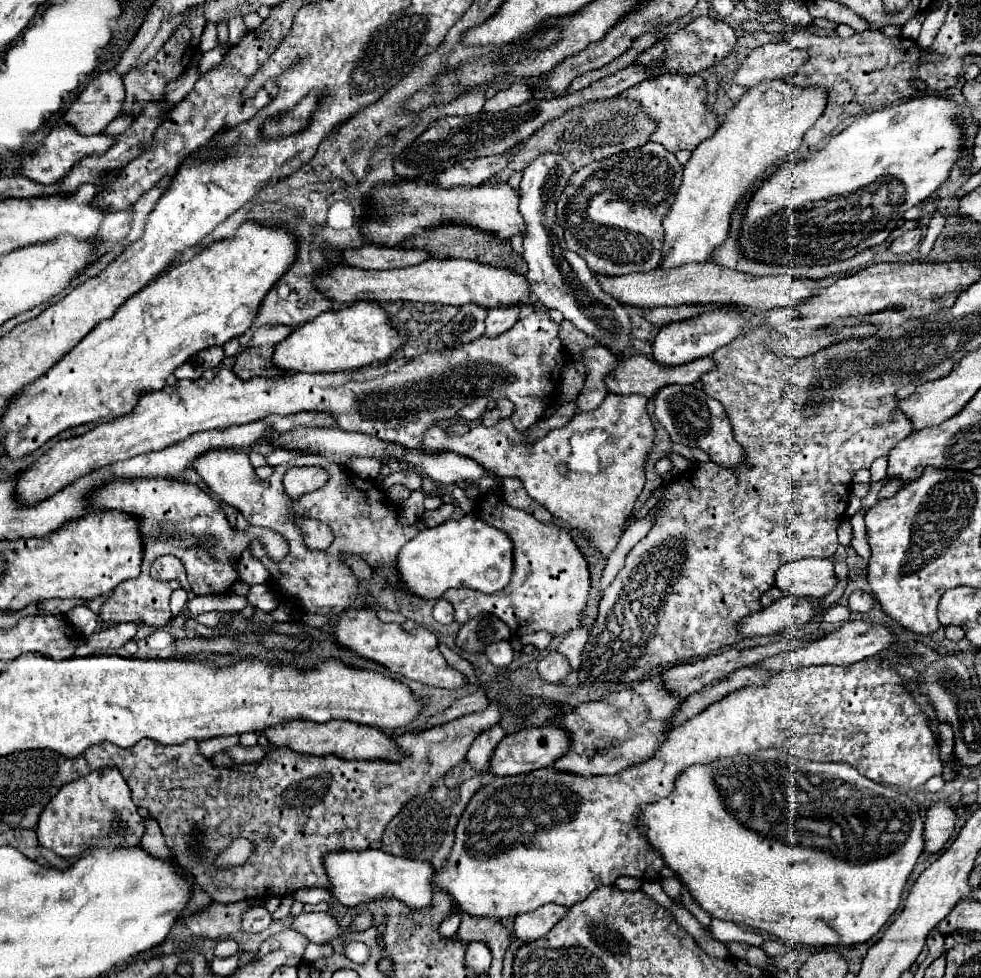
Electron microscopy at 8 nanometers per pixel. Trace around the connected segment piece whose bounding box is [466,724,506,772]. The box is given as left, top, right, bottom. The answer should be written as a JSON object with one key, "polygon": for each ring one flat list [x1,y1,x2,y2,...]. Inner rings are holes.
{"polygon":[[496,724,494,728,488,728,486,732,478,734,478,738,474,740,474,744,470,746,470,750,466,754,474,772,484,772,486,770,486,766,490,762,490,756,494,752,496,744,504,738,504,734,506,734,506,730,500,724]]}

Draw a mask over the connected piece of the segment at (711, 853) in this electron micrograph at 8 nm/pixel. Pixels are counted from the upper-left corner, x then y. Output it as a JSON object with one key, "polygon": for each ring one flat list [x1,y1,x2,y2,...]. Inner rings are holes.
{"polygon":[[768,748,758,750,754,756,730,756,730,760,716,760,714,764,694,764,686,768,674,782,674,792,670,796,664,796,662,800,656,800,652,804,642,804,640,828,644,828,644,836,648,838,648,844,662,856,662,860,668,864,670,870,674,870,680,878,680,882,688,888,690,896,712,916,720,920,730,920,736,924,746,924,761,932,770,932,775,937,789,945,806,944,806,946,822,946,822,944,838,944,838,946,854,946,870,940,896,912,900,904,902,890,906,886,906,880,916,864,916,860,922,854,922,816,920,806,912,800,912,796,898,792,892,786,876,784,868,780,866,776,860,776,850,764,820,764,810,760,798,760,780,748],[776,810,774,824,768,822,768,814],[804,822,828,822,828,834,820,836,814,832,804,830]]}

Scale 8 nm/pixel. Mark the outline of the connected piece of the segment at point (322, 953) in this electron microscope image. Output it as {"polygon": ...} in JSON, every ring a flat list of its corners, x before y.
{"polygon":[[308,944,306,946,306,952,302,954,302,960,304,962,314,962,314,960,318,960,318,958,328,958,328,956,332,956,332,948,330,948,330,944]]}

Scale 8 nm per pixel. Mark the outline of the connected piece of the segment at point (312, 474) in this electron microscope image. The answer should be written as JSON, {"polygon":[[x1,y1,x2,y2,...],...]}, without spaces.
{"polygon":[[292,468,282,478,282,486,290,500,298,500,312,490,322,488,326,484,326,478,328,474,322,468]]}

